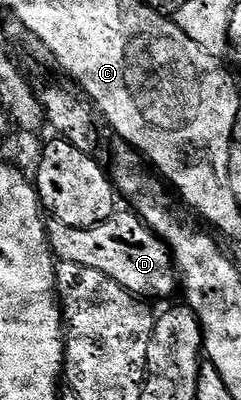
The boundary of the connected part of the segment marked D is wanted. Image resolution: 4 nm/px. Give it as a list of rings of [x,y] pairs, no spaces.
[[[116,209],[109,220],[93,228],[69,228],[69,224],[48,221],[47,240],[51,244],[51,252],[56,259],[64,262],[85,264],[85,268],[105,272],[109,280],[117,280],[121,288],[144,300],[167,298],[180,285],[171,249],[146,226],[138,214],[127,210]]]

